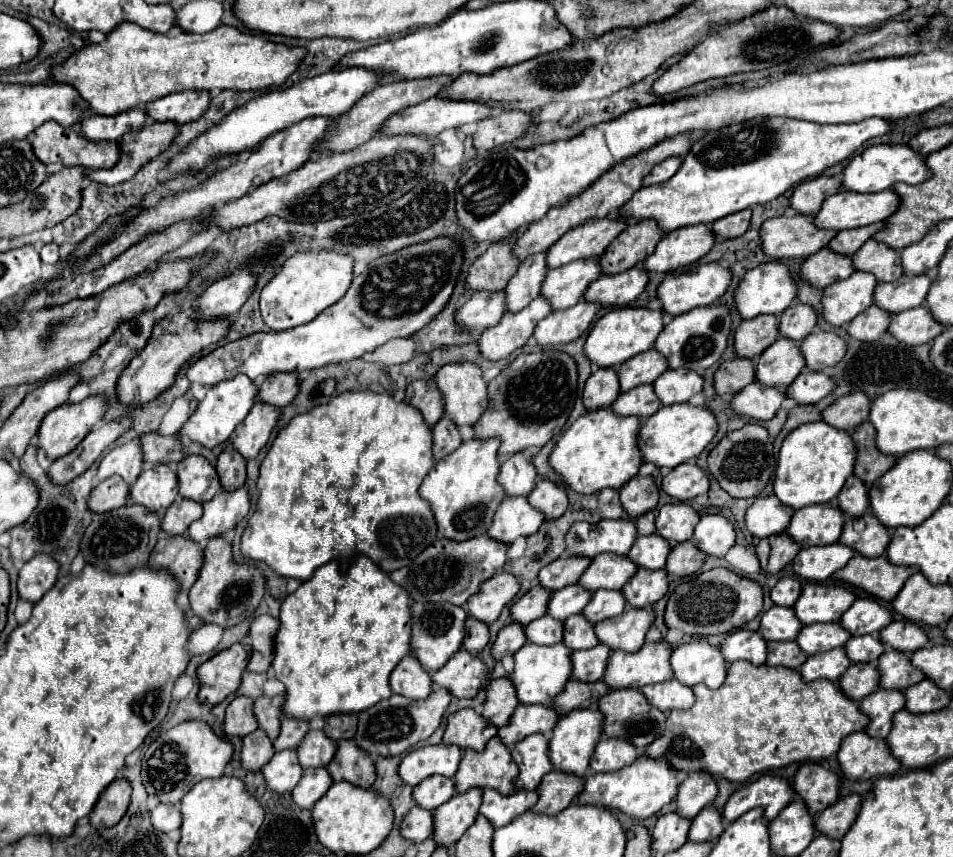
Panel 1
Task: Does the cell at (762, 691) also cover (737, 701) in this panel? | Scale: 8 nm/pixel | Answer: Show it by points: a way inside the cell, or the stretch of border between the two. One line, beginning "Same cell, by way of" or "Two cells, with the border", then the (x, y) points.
Same cell, by way of (749, 680)

